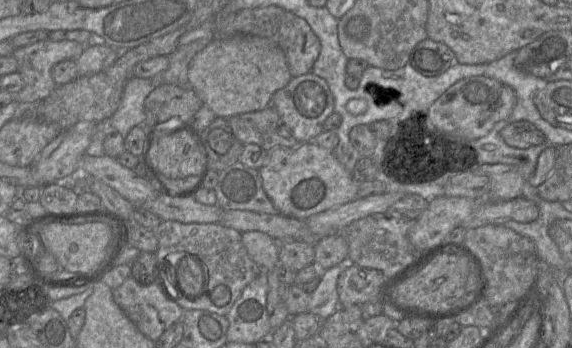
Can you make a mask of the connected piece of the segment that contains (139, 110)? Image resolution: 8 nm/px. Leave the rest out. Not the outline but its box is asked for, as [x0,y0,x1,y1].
[105,77,155,138]

